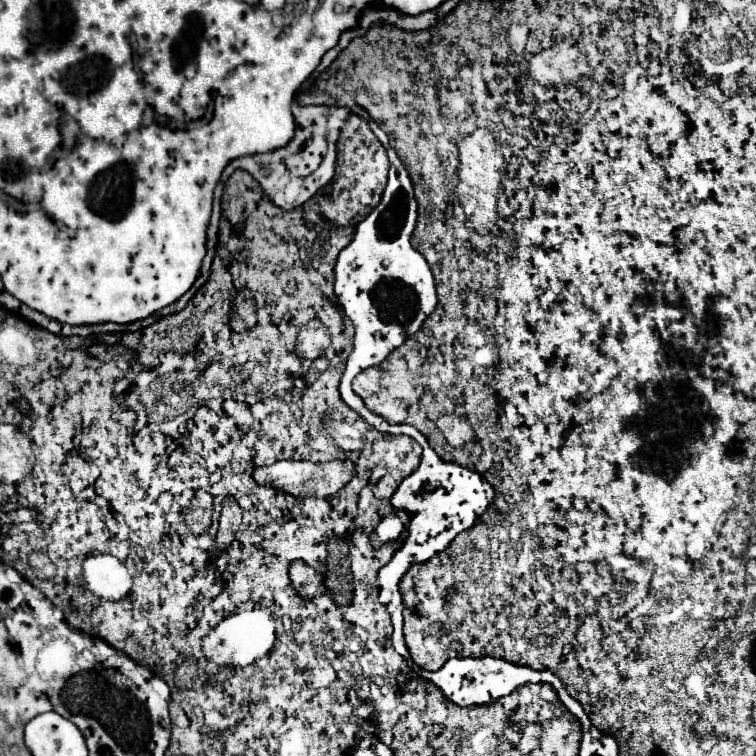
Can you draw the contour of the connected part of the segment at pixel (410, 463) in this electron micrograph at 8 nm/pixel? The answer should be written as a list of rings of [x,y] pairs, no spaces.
[[[378,433],[378,443],[371,451],[385,451],[385,466],[379,480],[371,480],[367,488],[397,488],[403,478],[417,470],[421,446],[409,436],[387,436]]]

